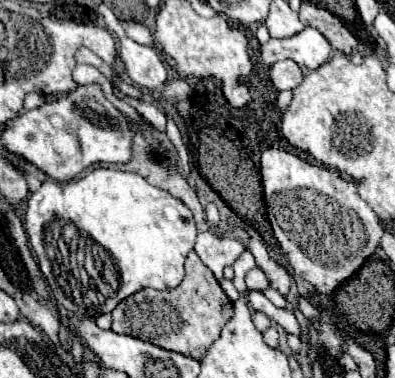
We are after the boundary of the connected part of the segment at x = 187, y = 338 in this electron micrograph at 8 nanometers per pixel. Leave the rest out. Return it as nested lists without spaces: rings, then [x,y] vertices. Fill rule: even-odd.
[[[191,252],[185,260],[185,278],[177,288],[165,292],[143,288],[117,304],[113,310],[113,332],[129,334],[165,350],[201,360],[229,318],[233,318],[233,302],[227,298],[213,272],[209,272],[199,256]]]

